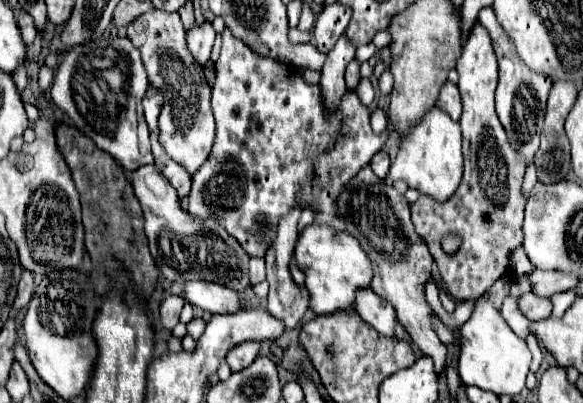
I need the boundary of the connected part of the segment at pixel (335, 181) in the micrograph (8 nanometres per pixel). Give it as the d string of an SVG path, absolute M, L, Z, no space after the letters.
M226 29L222 33L222 53L216 61L212 111L216 119L216 141L208 161L192 177L192 191L188 197L188 213L192 217L216 219L250 257L266 255L270 241L274 241L278 221L286 217L294 205L314 209L314 223L330 225L334 233L346 231L344 219L336 207L338 193L370 163L388 139L388 131L376 135L370 129L370 109L358 101L354 91L348 89L338 111L328 115L320 85L306 83L302 73L294 67L254 53Z

